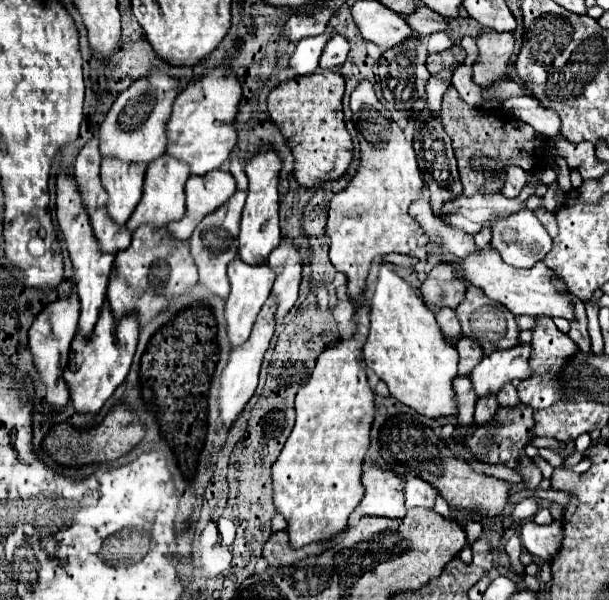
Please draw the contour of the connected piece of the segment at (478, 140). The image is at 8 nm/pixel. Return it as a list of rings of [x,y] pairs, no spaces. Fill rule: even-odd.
[[[449,87],[449,91],[443,95],[441,123],[453,139],[465,195],[473,195],[473,191],[501,191],[501,167],[505,165],[505,159],[513,159],[513,163],[519,167],[531,169],[533,163],[535,167],[543,167],[543,157],[547,157],[547,137],[539,135],[533,131],[533,127],[519,123],[517,119],[507,119],[505,115],[499,119],[487,109],[469,107],[463,99],[459,99],[455,87]]]

